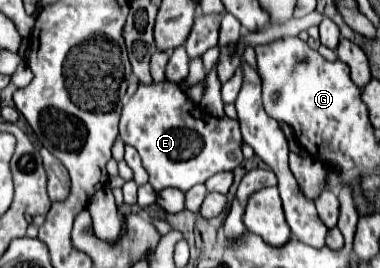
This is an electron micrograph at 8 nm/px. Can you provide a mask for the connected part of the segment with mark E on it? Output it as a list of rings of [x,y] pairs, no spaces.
[[[168,80],[150,84],[138,82],[138,90],[122,108],[120,136],[138,150],[154,190],[172,186],[186,192],[218,172],[234,170],[244,160],[238,120],[208,114],[200,104],[192,104],[178,84]]]

